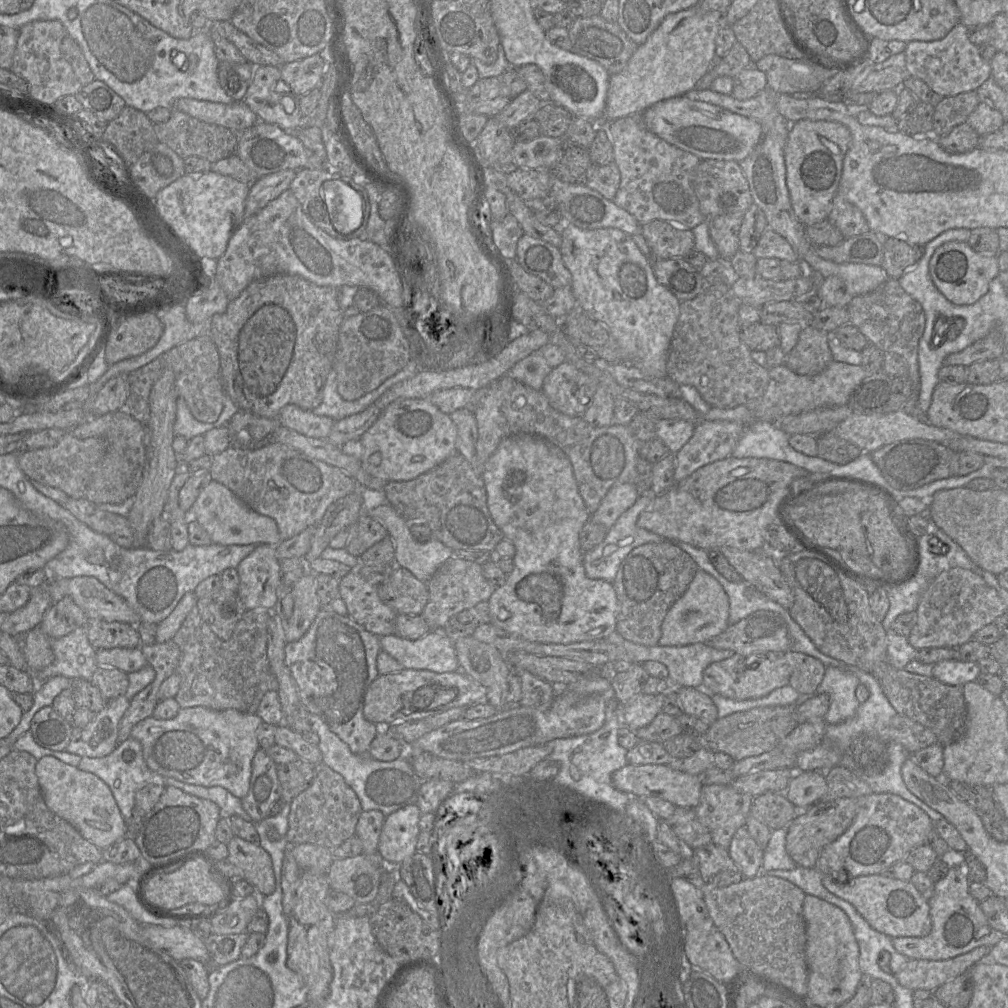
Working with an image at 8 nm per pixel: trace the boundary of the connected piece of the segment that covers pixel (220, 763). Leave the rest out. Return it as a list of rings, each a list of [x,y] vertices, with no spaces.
[[[201,706],[180,708],[172,719],[157,720],[151,716],[138,722],[131,729],[130,737],[141,744],[144,761],[153,772],[186,784],[203,787],[219,786],[242,799],[249,790],[252,760],[260,748],[256,731],[262,723],[262,719],[256,714],[244,714],[236,710],[213,711]]]

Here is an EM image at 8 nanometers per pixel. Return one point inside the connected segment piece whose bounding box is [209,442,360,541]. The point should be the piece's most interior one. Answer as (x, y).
(294, 489)

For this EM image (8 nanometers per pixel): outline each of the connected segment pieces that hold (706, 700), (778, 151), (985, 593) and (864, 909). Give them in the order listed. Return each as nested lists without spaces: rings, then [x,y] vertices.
[[[672,688],[676,690],[680,706],[684,713],[697,717],[712,725],[719,717],[711,694],[702,688]]]
[[[694,88],[691,91],[687,92],[685,96],[691,100],[702,101],[719,106],[735,114],[751,118],[760,124],[762,129],[762,137],[760,142],[748,157],[738,163],[740,164],[741,169],[748,181],[749,190],[753,198],[753,203],[755,203],[764,212],[768,223],[768,228],[771,228],[782,237],[784,237],[792,246],[794,251],[798,254],[801,261],[802,256],[811,248],[813,244],[808,240],[805,230],[806,227],[797,219],[790,201],[789,190],[786,183],[785,145],[790,131],[791,123],[786,120],[777,110],[776,101],[778,93],[770,88],[766,88],[755,97],[747,100],[738,100],[733,97],[732,94],[721,94],[713,91],[711,88],[704,90]]]
[[[952,568],[939,574],[930,584],[921,598],[917,613],[917,622],[911,630],[909,643],[921,650],[924,648],[959,648],[973,639],[974,634],[986,625],[992,624],[998,617],[1007,613],[1006,605],[998,592],[974,572],[963,568]]]
[[[881,874],[852,878],[847,875],[823,875],[822,884],[830,893],[852,904],[873,929],[890,938],[924,937],[931,931],[928,900],[910,881]]]

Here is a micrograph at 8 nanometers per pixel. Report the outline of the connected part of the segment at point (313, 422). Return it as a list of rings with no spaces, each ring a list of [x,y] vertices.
[[[297,405],[284,406],[279,414],[280,423],[304,436],[327,439],[335,421],[327,416],[319,416]]]

